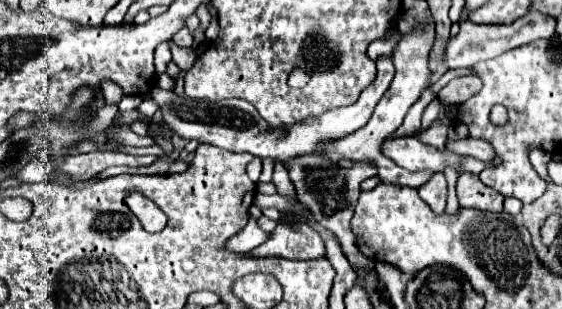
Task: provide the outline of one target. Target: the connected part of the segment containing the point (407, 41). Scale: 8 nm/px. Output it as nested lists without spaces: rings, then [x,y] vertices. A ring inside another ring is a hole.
[[[417,21],[417,29],[411,35],[403,35],[403,39],[399,41],[397,49],[394,49],[391,54],[396,68],[395,79],[393,79],[385,99],[381,99],[379,105],[375,107],[367,125],[341,137],[341,139],[325,143],[319,151],[319,155],[327,157],[331,163],[339,163],[341,159],[349,159],[351,163],[373,165],[377,169],[377,177],[381,179],[381,183],[391,183],[391,185],[401,185],[401,187],[403,185],[419,187],[431,179],[433,173],[429,173],[429,171],[421,171],[421,173],[413,171],[411,173],[411,171],[401,169],[399,165],[391,163],[391,159],[379,155],[379,143],[403,123],[405,113],[421,97],[421,93],[427,89],[427,85],[431,81],[431,71],[429,71],[429,61],[427,61],[427,51],[431,51],[431,39],[427,39],[427,35],[419,35],[419,31],[427,31],[427,35],[435,35],[435,23],[433,21],[431,23]]]

